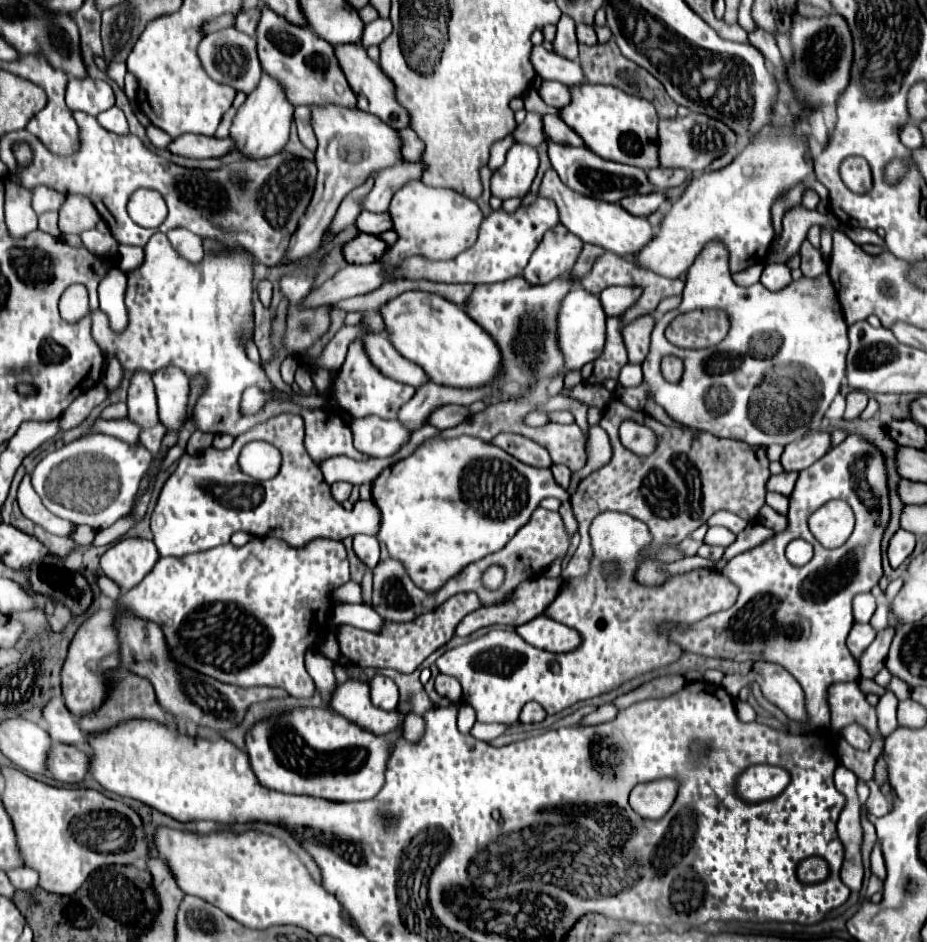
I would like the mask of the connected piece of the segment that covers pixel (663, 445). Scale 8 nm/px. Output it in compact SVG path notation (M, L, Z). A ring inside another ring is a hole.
M612 400L604 410L600 426L610 436L612 458L606 466L586 476L584 482L580 484L580 490L576 490L570 498L582 540L576 554L570 558L566 570L562 570L564 580L588 572L588 564L592 558L588 528L590 522L600 512L614 510L614 512L630 514L642 520L650 528L654 542L680 544L688 534L692 534L718 510L730 510L752 522L764 504L766 482L770 478L766 448L762 446L756 448L738 440L716 438L710 432L668 428L656 422L652 416L648 416L648 420L644 416L646 416L644 412L630 410L620 400ZM624 420L640 420L642 424L648 424L648 428L654 430L658 444L650 456L638 456L622 446L618 428ZM680 472L682 472L682 480L680 480Z

